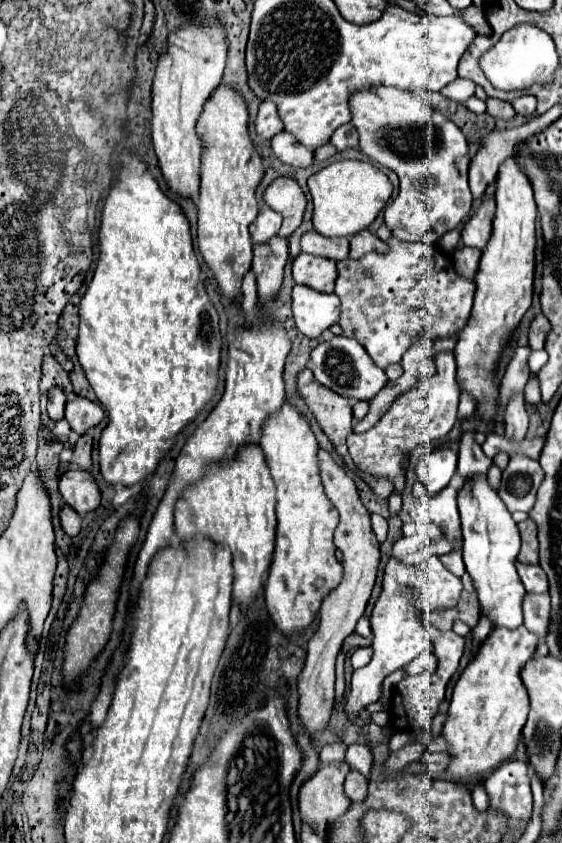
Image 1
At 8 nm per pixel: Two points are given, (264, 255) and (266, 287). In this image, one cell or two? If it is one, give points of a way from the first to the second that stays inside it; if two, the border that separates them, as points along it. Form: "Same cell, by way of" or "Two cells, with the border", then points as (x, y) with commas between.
Same cell, by way of (266, 271)

